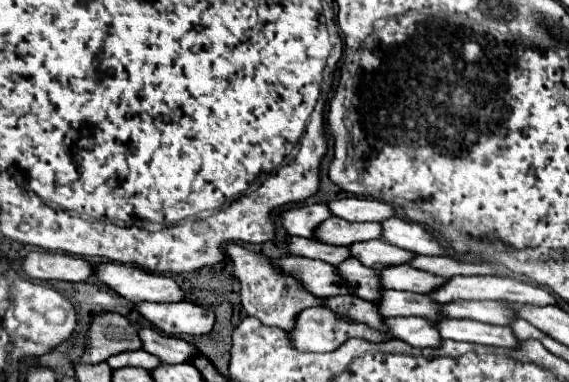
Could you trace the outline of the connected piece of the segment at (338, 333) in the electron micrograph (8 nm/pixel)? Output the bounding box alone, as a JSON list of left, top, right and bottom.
[289,307,393,351]

